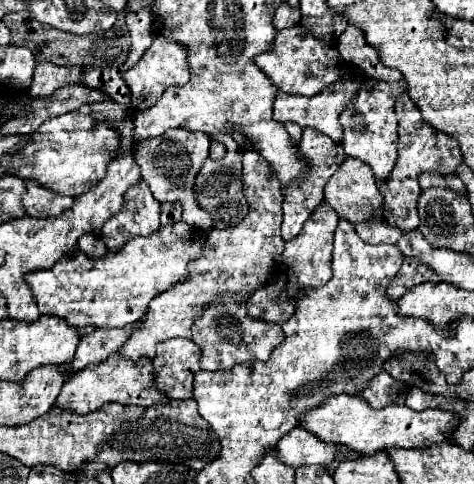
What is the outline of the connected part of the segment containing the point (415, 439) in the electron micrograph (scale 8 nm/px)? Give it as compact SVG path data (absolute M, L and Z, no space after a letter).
M338 394L328 398L322 406L310 410L300 418L300 426L314 432L324 442L344 444L354 450L358 456L372 456L384 448L420 448L426 450L434 444L450 442L450 426L454 426L458 414L446 410L410 410L404 404L390 404L382 410L374 410L364 398Z

